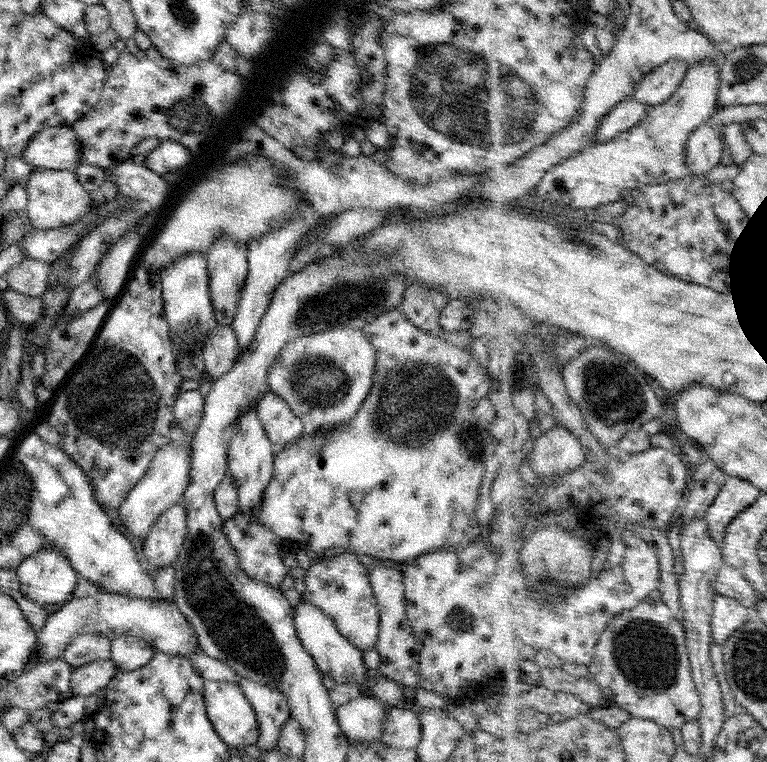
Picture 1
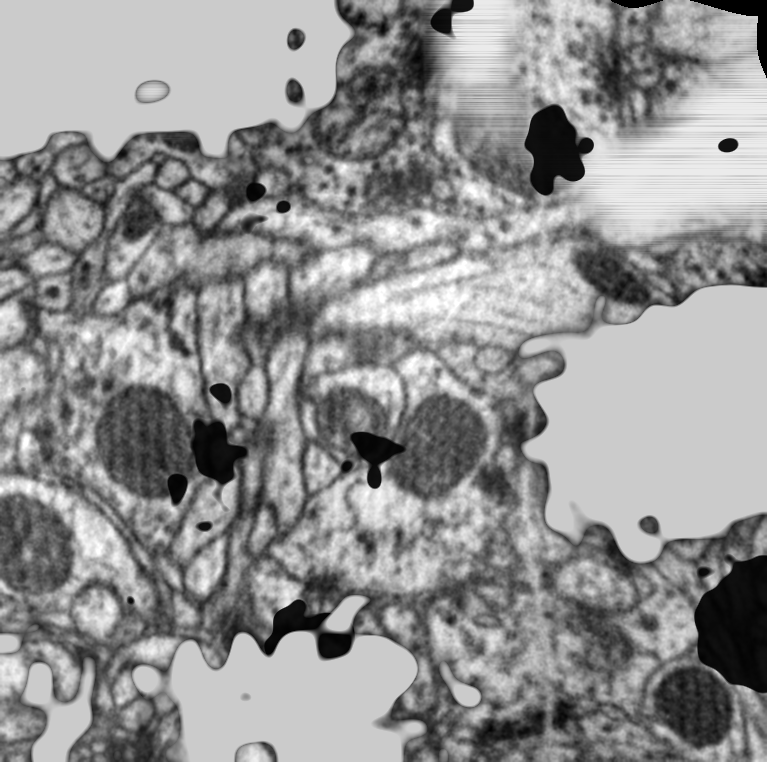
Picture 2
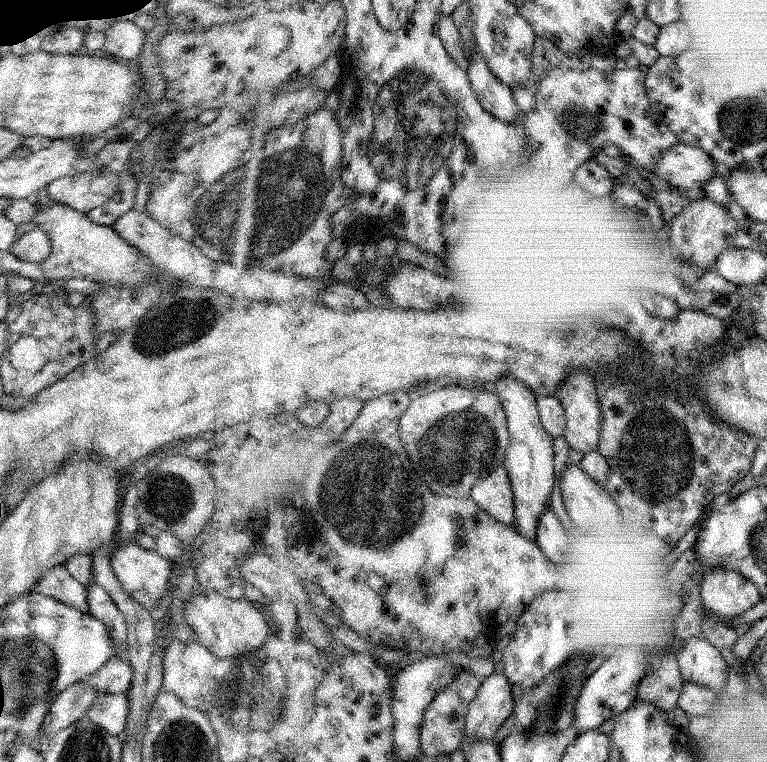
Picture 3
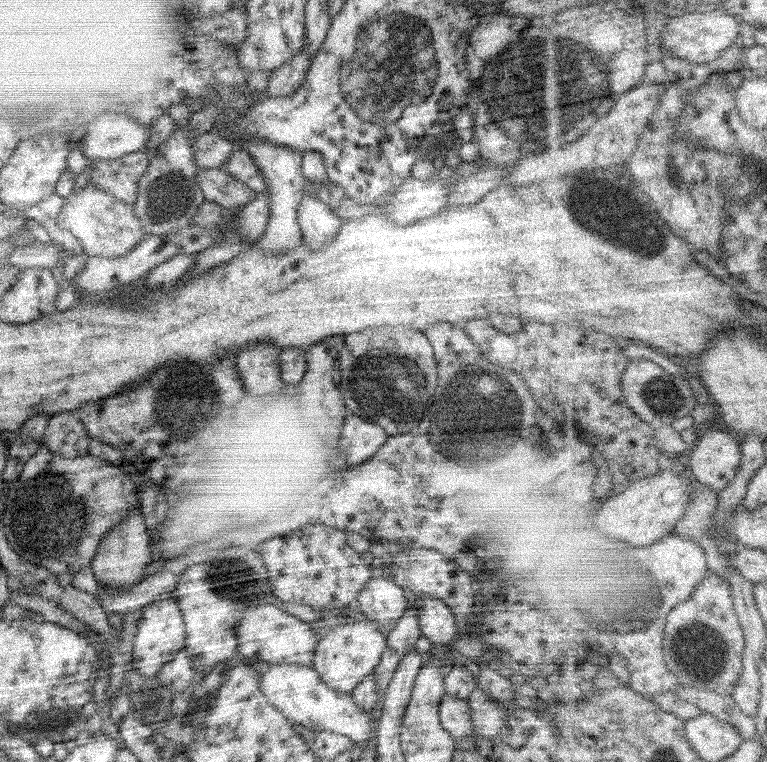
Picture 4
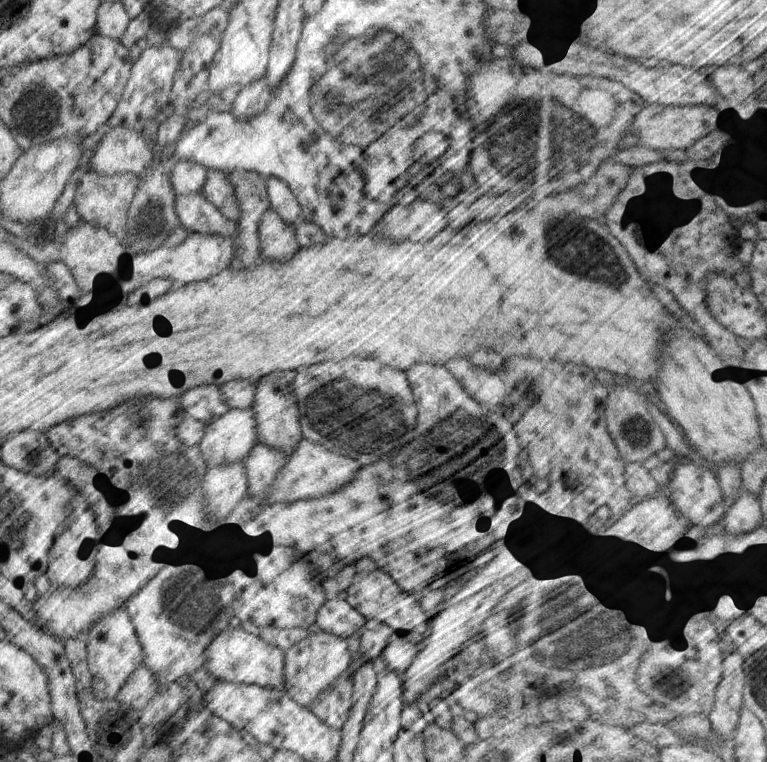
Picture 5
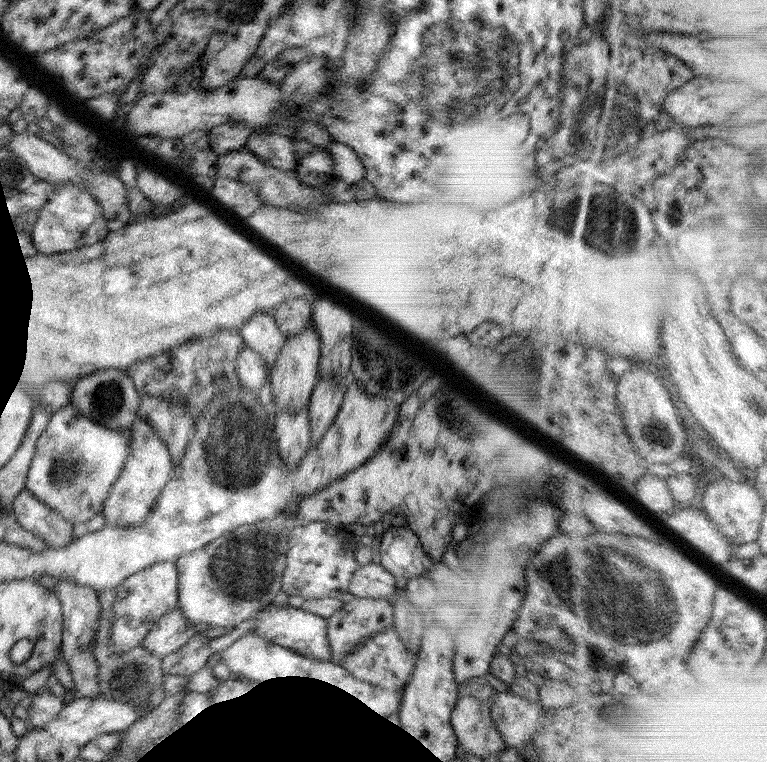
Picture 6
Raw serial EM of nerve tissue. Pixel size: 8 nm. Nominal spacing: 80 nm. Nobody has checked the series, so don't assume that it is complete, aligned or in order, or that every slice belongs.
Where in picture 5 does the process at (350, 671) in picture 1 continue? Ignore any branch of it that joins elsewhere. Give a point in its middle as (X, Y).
(336, 617)

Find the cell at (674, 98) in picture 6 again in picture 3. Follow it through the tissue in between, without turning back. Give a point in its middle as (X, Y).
(83, 191)

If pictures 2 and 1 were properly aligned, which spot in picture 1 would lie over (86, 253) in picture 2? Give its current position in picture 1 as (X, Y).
(68, 240)

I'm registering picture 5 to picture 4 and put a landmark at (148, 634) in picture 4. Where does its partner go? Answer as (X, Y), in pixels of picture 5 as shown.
(106, 661)

